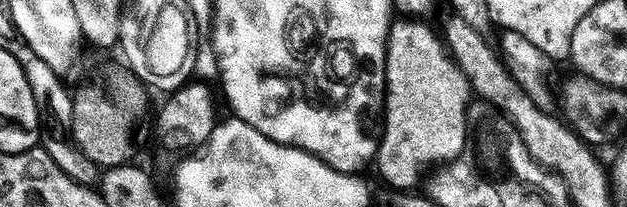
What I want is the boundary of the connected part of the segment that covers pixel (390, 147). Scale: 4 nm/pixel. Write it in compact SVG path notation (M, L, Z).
M413 18L397 19L390 23L389 43L385 46L385 107L375 165L377 164L382 178L391 187L413 190L418 187L419 178L411 178L409 174L413 170L419 170L419 164L428 169L436 165L437 157L453 156L453 152L457 152L461 146L465 83L469 80L439 39L438 33L436 36L425 22L418 22Z

